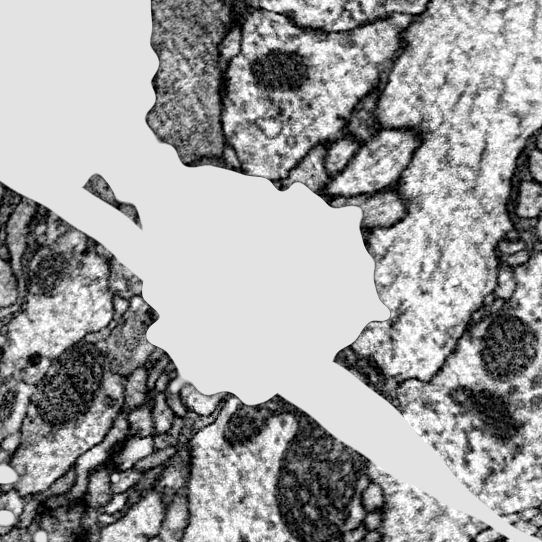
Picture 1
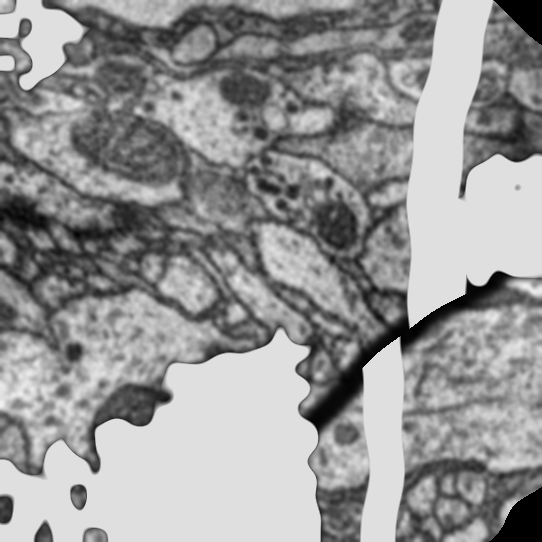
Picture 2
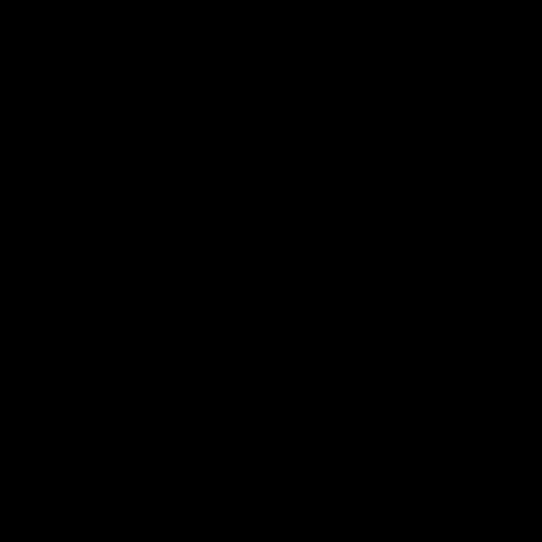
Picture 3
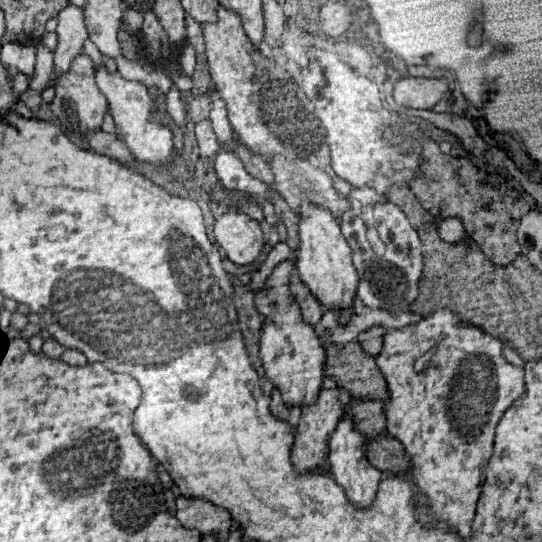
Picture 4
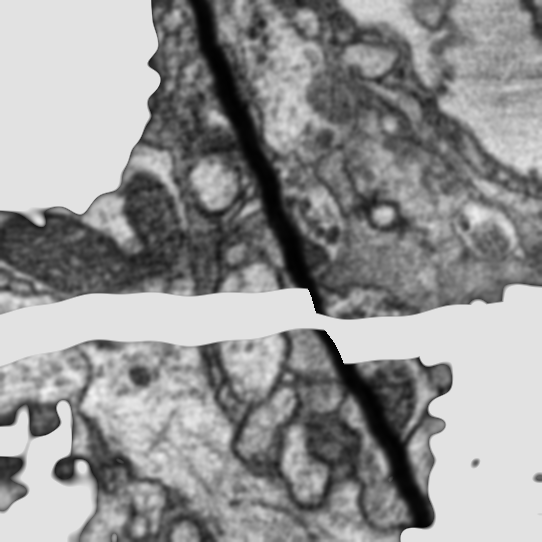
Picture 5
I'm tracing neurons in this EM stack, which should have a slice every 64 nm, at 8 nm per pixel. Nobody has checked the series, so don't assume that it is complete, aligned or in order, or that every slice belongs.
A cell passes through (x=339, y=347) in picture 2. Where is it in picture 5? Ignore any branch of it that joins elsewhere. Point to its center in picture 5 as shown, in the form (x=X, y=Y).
(x=258, y=445)

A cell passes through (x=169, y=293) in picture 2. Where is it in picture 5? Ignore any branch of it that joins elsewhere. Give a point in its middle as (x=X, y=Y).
(x=214, y=176)

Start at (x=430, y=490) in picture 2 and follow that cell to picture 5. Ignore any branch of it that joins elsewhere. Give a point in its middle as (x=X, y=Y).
(x=187, y=539)

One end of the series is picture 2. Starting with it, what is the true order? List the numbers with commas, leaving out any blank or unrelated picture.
2, 1, 4, 5

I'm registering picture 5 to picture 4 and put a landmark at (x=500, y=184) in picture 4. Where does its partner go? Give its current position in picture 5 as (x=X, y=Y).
(x=444, y=175)

